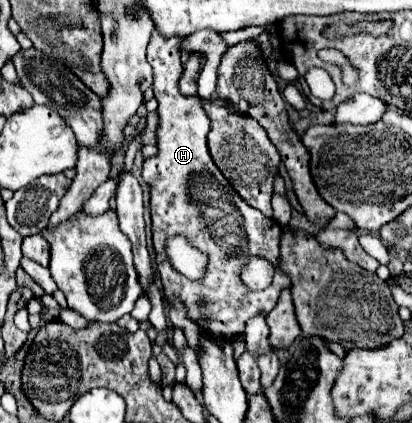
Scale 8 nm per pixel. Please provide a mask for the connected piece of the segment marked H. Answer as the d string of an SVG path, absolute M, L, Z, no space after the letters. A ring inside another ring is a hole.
M156 30L152 32L148 44L148 62L154 70L154 98L158 100L158 154L144 162L144 180L152 188L152 234L156 268L160 272L166 300L180 298L188 306L188 316L194 322L204 324L210 334L226 340L234 340L246 326L246 322L256 316L256 312L268 314L284 288L290 288L290 278L278 268L280 264L280 234L282 228L272 218L266 218L260 210L250 208L230 182L222 176L210 158L206 136L208 136L208 116L202 110L198 96L182 96L178 90L178 76L182 76L180 60L182 38L166 38ZM168 236L188 236L196 248L208 252L210 264L202 282L192 282L180 276L168 258L164 256L164 240ZM250 256L264 256L276 268L274 280L264 290L250 290L240 280L240 268Z

